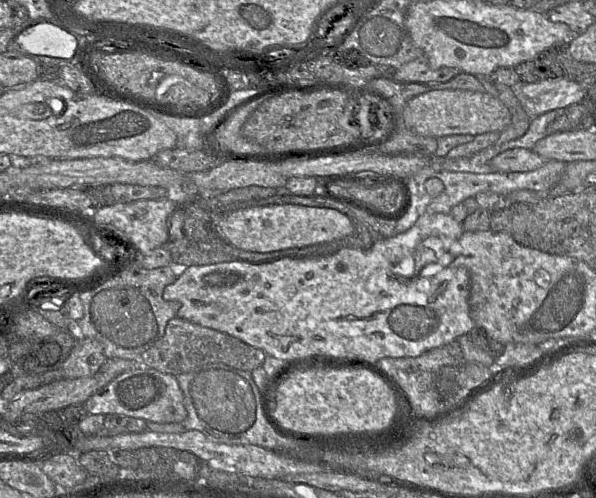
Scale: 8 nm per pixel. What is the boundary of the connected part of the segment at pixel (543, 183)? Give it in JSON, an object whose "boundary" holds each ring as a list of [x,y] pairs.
{"boundary":[[[546,161],[541,167],[527,172],[492,172],[478,174],[472,172],[435,171],[431,167],[424,167],[406,180],[408,194],[407,205],[396,219],[396,234],[407,231],[421,216],[425,214],[450,214],[452,208],[479,192],[490,191],[505,197],[516,190],[533,190],[547,192],[558,182],[564,173],[565,162]]]}

